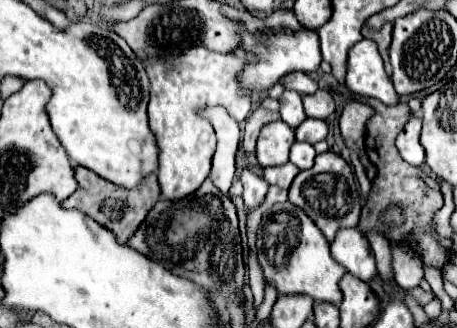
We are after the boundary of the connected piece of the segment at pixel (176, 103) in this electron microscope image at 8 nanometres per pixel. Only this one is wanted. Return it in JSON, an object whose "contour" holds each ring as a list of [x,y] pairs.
{"contour":[[[189,47],[189,51],[183,51],[183,55],[179,55],[177,59],[157,59],[157,61],[147,59],[147,61],[145,61],[145,69],[147,69],[147,75],[149,75],[149,79],[151,79],[151,101],[149,101],[147,115],[149,115],[149,127],[151,127],[151,131],[153,131],[155,139],[157,139],[157,149],[159,149],[159,173],[157,173],[157,177],[159,177],[161,197],[165,197],[165,199],[169,199],[169,201],[177,201],[177,199],[183,199],[183,197],[191,195],[193,191],[197,191],[197,189],[201,187],[201,183],[207,179],[207,175],[209,175],[209,171],[211,171],[211,157],[213,157],[213,153],[215,153],[215,131],[213,131],[213,127],[211,127],[211,123],[209,123],[207,119],[203,119],[203,117],[197,115],[197,111],[195,111],[197,107],[205,107],[205,105],[225,105],[225,109],[227,109],[233,117],[239,117],[239,121],[243,121],[243,119],[249,115],[249,111],[251,111],[251,99],[249,99],[247,95],[241,95],[241,87],[239,87],[239,83],[237,83],[237,73],[239,73],[241,67],[245,65],[245,61],[251,61],[251,59],[253,59],[253,55],[249,55],[249,53],[245,53],[245,51],[235,51],[235,55],[231,55],[231,53],[205,51],[205,47]]]}

